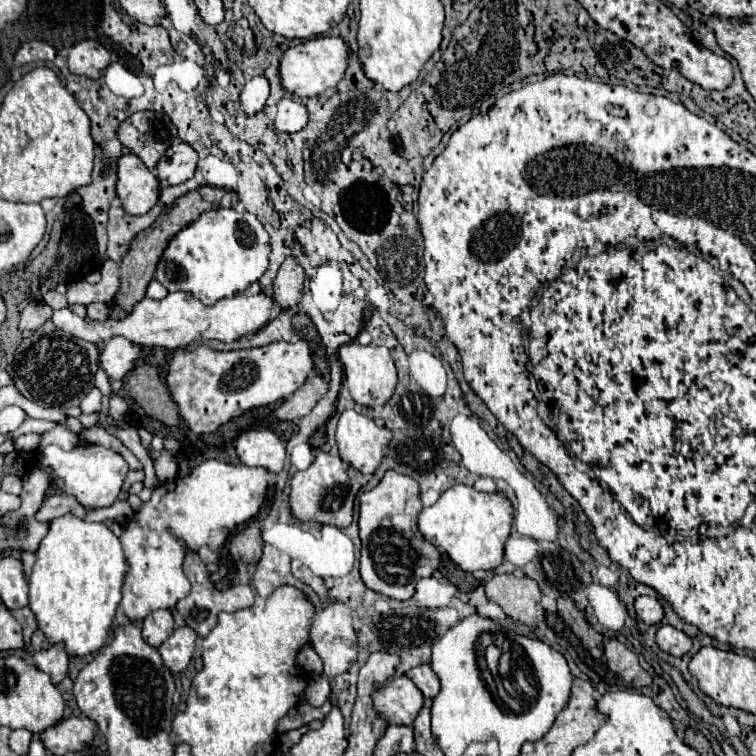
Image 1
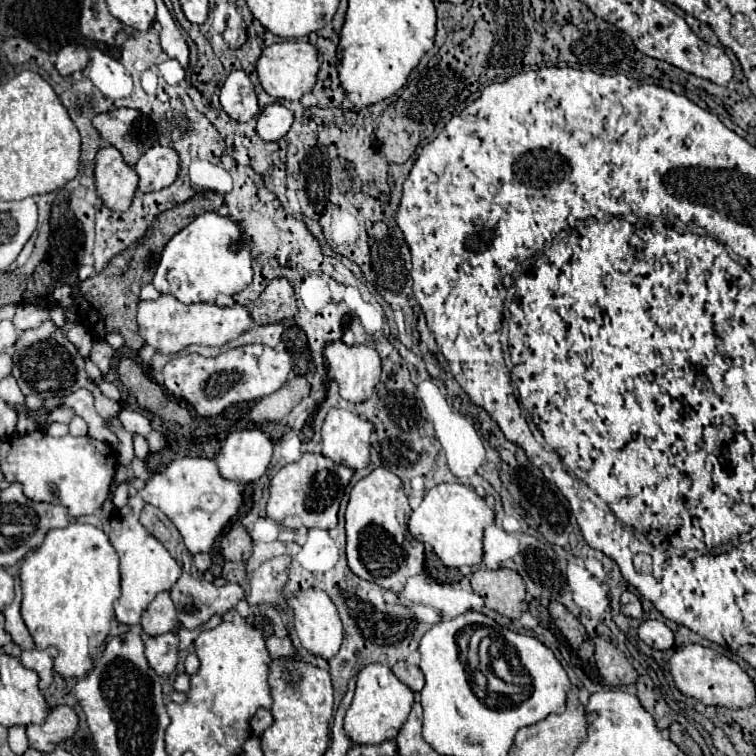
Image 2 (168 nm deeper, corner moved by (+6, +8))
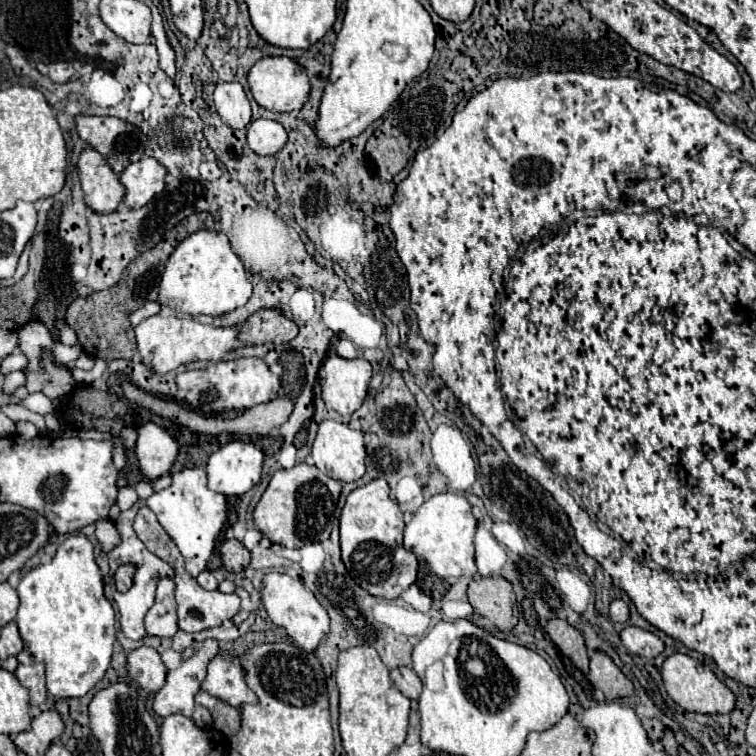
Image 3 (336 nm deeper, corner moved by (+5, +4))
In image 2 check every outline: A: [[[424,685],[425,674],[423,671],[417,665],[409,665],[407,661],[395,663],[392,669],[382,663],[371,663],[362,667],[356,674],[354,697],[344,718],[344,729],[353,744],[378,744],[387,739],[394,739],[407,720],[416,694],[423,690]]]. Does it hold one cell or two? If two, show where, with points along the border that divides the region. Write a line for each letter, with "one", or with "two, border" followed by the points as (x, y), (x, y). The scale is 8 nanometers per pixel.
A: two, border (392, 669), (392, 672), (415, 694)

